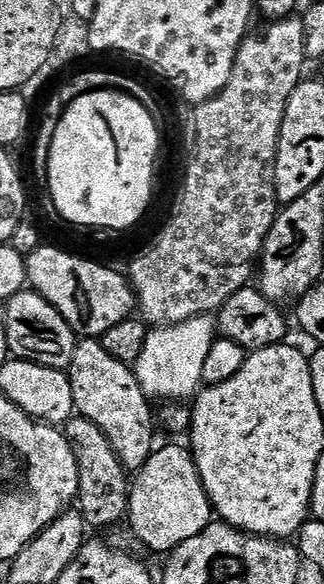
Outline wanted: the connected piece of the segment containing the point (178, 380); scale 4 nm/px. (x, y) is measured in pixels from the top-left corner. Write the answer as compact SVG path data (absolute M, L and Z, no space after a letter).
M200 314L177 325L150 329L142 355L134 365L134 373L146 397L174 401L191 398L202 385L204 361L216 337L216 319L208 314Z

